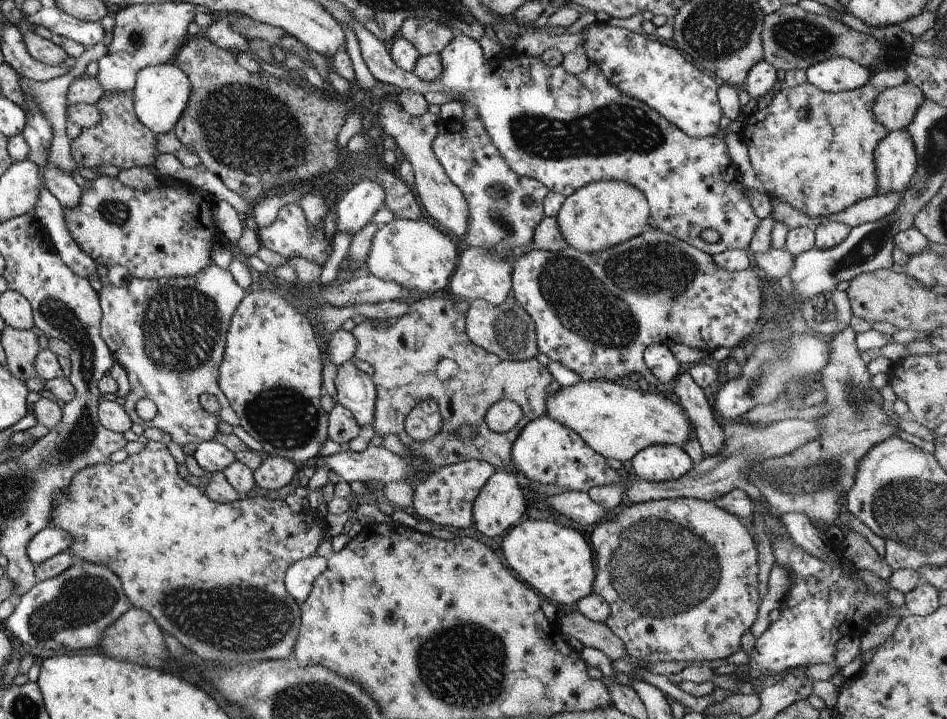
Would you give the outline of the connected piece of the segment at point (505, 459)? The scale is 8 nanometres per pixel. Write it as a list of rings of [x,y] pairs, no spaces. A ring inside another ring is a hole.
[[[430,295],[428,298],[409,301],[407,314],[396,318],[392,328],[385,328],[380,319],[369,319],[350,330],[357,342],[353,354],[355,360],[367,362],[373,369],[373,375],[370,376],[376,392],[373,432],[379,438],[395,434],[403,446],[409,446],[413,452],[423,454],[431,469],[471,459],[485,461],[490,464],[490,468],[510,469],[511,444],[528,422],[545,415],[547,396],[559,392],[561,387],[535,359],[501,360],[495,354],[475,346],[465,334],[465,315],[455,309],[454,300],[451,296],[444,298]],[[443,358],[453,360],[465,372],[475,374],[475,380],[469,380],[471,376],[463,374],[461,390],[441,390],[443,383],[435,377],[435,366]],[[427,399],[433,399],[437,405],[441,428],[433,438],[415,442],[405,434],[403,420],[413,406]],[[500,400],[514,402],[523,413],[521,420],[504,433],[489,430],[484,421],[487,409]],[[461,424],[469,424],[471,428],[475,428],[477,436],[467,442],[457,440],[455,434]]]

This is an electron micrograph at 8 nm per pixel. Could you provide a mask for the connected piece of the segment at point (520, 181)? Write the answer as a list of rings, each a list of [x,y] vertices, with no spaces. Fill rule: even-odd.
[[[479,118],[472,120],[440,120],[436,123],[435,138],[431,150],[441,164],[447,178],[459,189],[467,205],[467,234],[460,240],[467,246],[509,253],[517,246],[530,246],[531,236],[537,223],[544,217],[542,200],[547,188],[541,182],[527,177],[518,177],[501,158],[497,148],[491,144]]]

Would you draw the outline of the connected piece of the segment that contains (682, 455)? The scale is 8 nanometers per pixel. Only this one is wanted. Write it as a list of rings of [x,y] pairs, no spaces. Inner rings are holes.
[[[675,444],[647,446],[630,462],[635,476],[651,482],[677,480],[692,467],[689,456]]]

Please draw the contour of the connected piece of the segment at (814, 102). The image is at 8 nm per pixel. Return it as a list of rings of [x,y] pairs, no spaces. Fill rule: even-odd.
[[[809,82],[793,88],[781,87],[766,102],[749,114],[741,114],[737,136],[745,144],[755,178],[771,196],[803,212],[809,218],[823,218],[837,214],[853,203],[875,195],[877,178],[873,150],[887,136],[887,130],[875,122],[871,114],[877,90],[870,82],[861,88],[843,92],[823,92]]]

